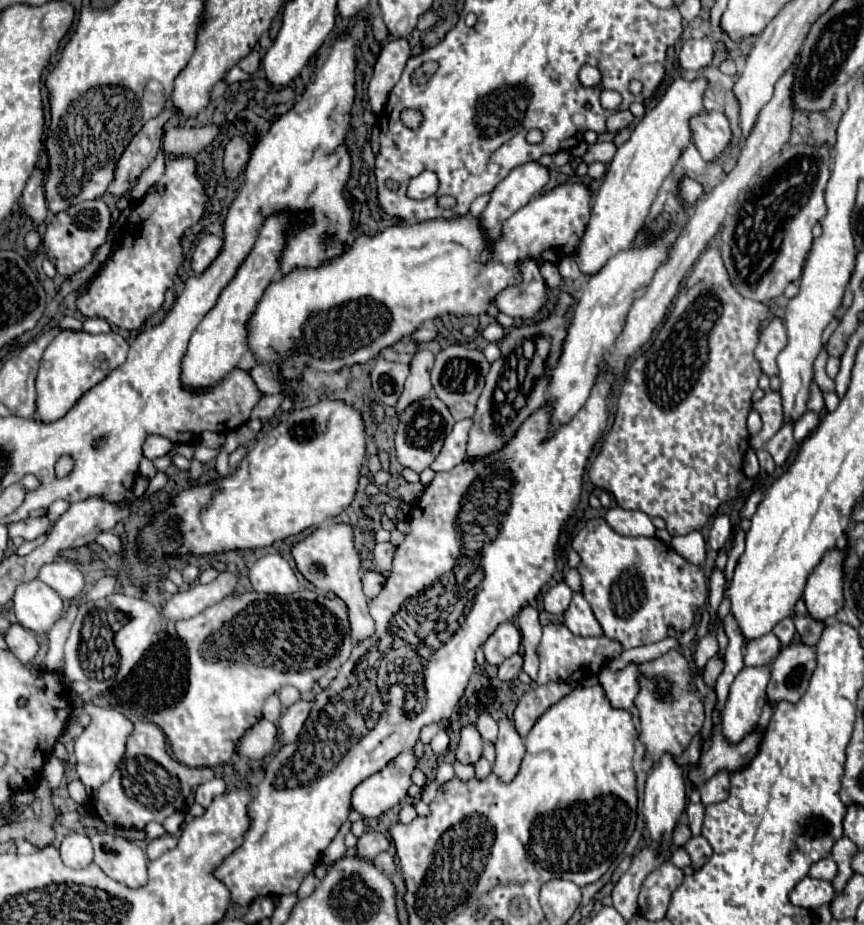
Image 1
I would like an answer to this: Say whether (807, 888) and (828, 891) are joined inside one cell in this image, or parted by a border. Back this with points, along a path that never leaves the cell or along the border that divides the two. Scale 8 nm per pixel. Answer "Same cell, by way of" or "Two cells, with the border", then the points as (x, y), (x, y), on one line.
Same cell, by way of (822, 898), (829, 892)

